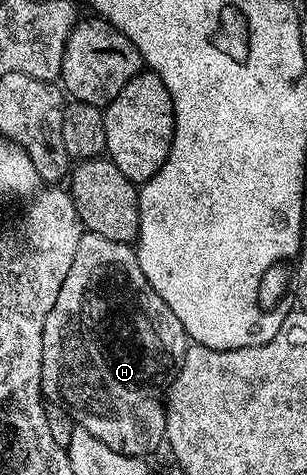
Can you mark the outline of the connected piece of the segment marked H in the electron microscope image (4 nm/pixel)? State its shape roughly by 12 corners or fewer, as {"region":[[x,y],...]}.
{"region":[[82,233],[41,392],[107,448],[165,442],[187,349],[128,242]]}

